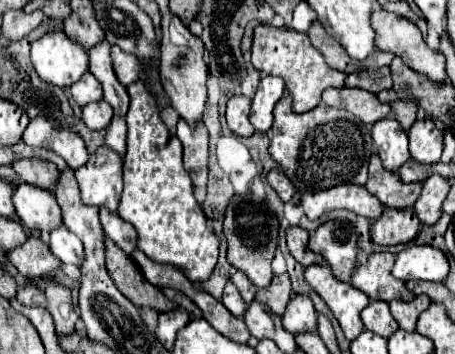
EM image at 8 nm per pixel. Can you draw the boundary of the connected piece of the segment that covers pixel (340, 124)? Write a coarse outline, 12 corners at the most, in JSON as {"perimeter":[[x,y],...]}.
{"perimeter":[[274,107],[270,155],[300,193],[366,183],[370,127]]}

